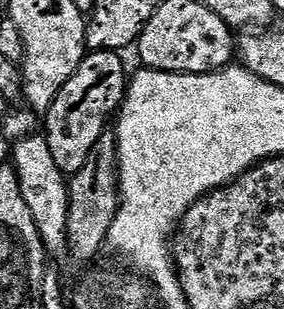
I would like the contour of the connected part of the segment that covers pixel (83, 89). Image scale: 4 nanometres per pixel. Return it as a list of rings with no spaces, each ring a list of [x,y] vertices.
[[[93,50],[86,54],[73,76],[57,92],[53,104],[48,108],[45,121],[47,130],[45,137],[53,152],[53,160],[57,160],[57,168],[65,176],[81,172],[85,168],[85,160],[89,160],[89,152],[97,144],[97,140],[108,129],[113,115],[120,109],[121,96],[126,95],[129,85],[129,70],[123,63],[124,55],[114,50]]]

